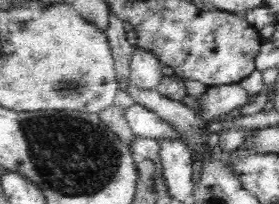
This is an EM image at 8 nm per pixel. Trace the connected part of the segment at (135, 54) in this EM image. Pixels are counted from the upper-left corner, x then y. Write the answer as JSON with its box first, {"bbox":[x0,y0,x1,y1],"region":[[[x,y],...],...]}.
{"bbox":[129,45,163,88],"region":[[[134,45],[129,59],[129,79],[136,86],[156,88],[163,76],[162,67],[163,64],[160,63],[158,55]]]}

